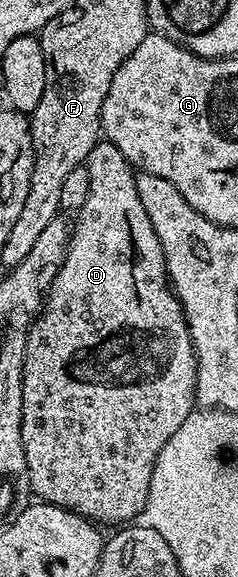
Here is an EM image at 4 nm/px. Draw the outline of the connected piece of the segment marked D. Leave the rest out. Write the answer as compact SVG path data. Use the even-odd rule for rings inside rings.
M101 139L95 147L91 147L84 167L90 179L86 202L75 213L77 222L72 222L65 258L49 284L45 304L41 306L41 312L36 314L34 320L37 322L28 326L27 355L23 367L23 455L27 459L29 492L38 502L69 509L72 513L87 517L102 526L121 527L126 523L136 522L144 514L147 491L151 491L151 471L155 471L155 459L159 459L159 451L167 447L167 439L171 439L171 435L175 435L175 431L179 431L190 413L194 412L197 360L193 354L185 312L179 299L173 294L165 272L165 256L159 243L159 235L155 235L155 227L151 227L151 219L147 219L147 211L139 199L137 173L133 166L125 158L123 151L119 151L119 147Z

